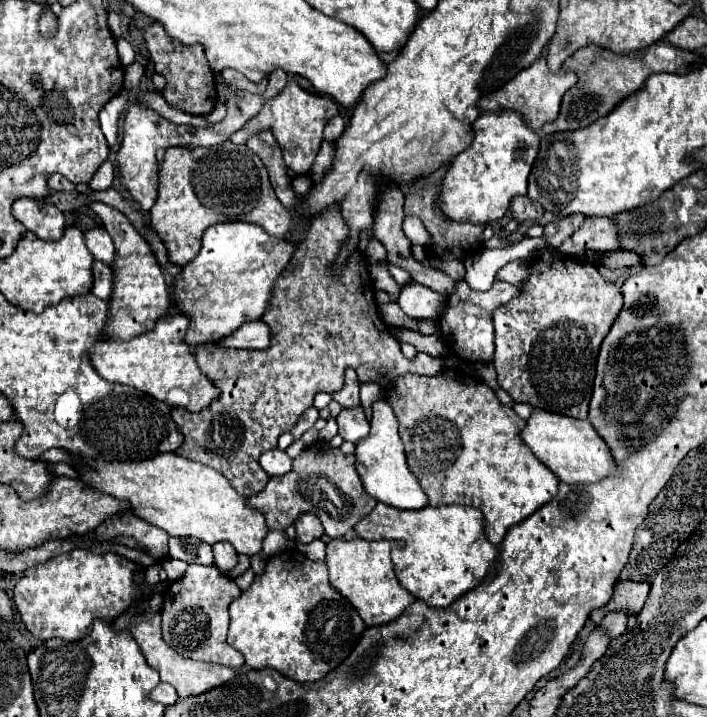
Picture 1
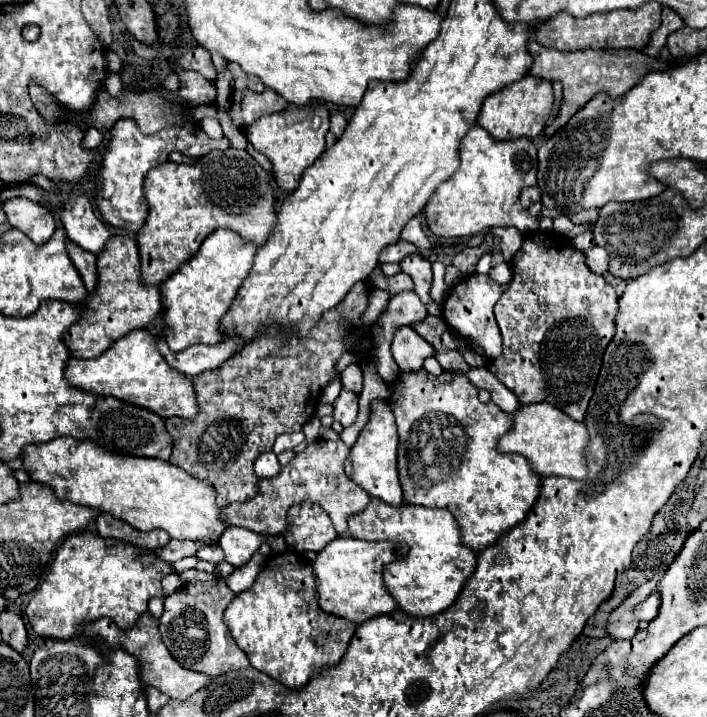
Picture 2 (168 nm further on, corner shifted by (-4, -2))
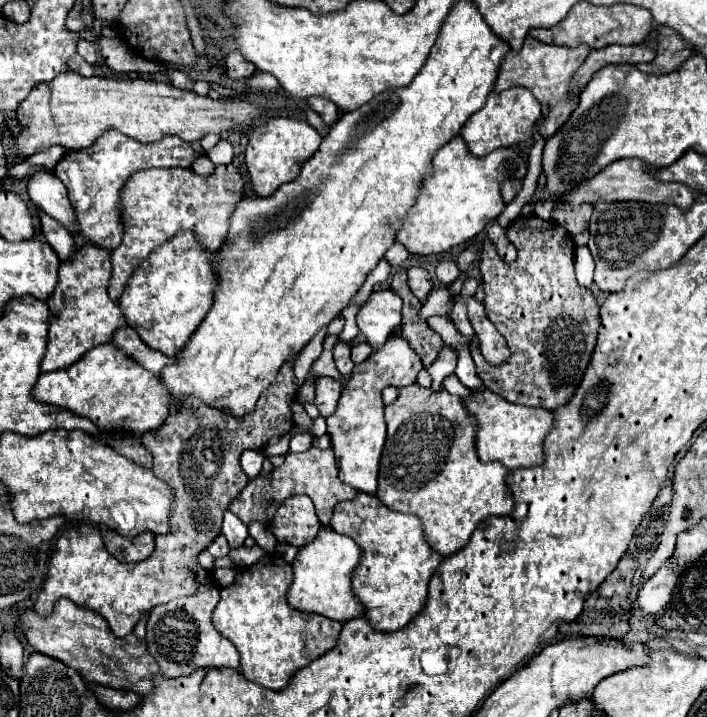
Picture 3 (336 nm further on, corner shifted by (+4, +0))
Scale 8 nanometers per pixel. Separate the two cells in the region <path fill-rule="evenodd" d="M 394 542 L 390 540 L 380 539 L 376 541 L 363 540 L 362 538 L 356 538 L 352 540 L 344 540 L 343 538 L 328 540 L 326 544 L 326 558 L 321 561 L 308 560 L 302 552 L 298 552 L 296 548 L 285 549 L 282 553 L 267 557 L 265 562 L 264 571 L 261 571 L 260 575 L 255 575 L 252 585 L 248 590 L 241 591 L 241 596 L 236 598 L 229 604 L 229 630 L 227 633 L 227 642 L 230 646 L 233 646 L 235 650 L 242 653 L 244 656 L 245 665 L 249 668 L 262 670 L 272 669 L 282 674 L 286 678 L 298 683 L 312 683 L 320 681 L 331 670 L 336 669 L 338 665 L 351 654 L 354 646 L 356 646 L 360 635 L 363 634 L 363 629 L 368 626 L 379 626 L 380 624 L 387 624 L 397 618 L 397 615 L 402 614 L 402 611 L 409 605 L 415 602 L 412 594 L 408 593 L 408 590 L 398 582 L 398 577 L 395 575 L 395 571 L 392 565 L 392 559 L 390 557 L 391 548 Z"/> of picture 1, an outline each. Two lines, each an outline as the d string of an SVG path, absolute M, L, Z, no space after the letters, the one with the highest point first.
M362 538L331 539L326 544L323 562L328 567L330 586L347 598L367 627L392 622L409 604L415 602L412 594L400 585L395 575L390 557L393 545L394 542L390 540L369 541Z
M296 548L267 557L264 571L255 575L252 585L248 590L241 591L241 596L229 604L228 611L230 622L227 642L242 653L245 665L256 670L275 670L298 683L320 681L336 669L351 654L363 629L367 627L347 598L330 586L326 563L308 560Z

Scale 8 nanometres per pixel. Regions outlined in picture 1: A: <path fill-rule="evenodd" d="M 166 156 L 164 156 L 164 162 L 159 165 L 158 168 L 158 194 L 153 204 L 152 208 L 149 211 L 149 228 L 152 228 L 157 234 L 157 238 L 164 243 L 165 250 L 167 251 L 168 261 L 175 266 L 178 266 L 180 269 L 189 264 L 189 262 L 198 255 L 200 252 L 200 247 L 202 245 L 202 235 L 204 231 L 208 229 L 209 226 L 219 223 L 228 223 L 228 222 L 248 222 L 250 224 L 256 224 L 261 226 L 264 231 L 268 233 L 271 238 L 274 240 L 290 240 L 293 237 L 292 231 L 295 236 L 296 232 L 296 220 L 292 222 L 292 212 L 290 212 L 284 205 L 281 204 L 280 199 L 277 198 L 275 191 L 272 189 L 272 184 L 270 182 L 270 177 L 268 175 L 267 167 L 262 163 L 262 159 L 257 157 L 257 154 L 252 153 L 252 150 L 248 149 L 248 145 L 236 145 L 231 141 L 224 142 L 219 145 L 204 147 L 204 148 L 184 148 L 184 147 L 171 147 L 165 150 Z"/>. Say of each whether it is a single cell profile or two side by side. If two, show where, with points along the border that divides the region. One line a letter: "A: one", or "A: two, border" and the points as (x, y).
A: one

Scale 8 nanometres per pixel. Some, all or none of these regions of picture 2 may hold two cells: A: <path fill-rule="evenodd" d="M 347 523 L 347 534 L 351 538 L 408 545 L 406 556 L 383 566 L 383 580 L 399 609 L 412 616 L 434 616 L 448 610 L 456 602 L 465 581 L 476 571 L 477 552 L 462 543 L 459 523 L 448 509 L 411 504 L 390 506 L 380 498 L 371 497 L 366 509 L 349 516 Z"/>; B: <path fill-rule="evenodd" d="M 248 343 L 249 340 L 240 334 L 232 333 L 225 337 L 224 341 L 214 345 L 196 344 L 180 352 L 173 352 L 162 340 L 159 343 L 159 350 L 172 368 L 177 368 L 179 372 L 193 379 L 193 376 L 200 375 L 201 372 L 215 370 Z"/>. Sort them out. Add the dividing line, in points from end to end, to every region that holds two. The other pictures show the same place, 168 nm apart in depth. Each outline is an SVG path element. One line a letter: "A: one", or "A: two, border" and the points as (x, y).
A: one
B: one

